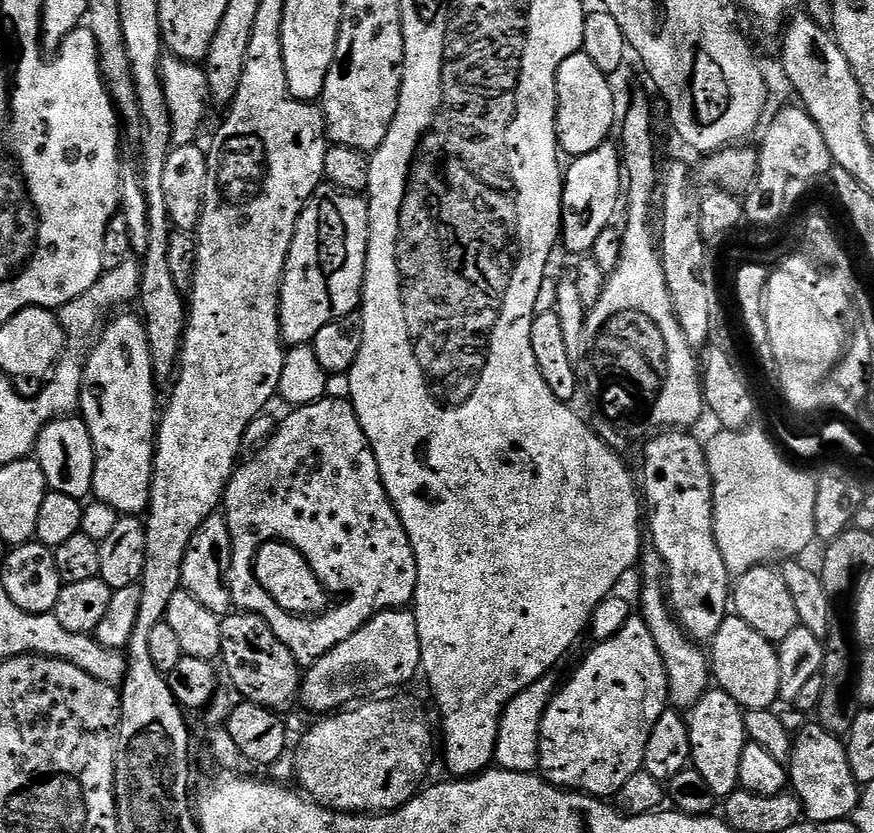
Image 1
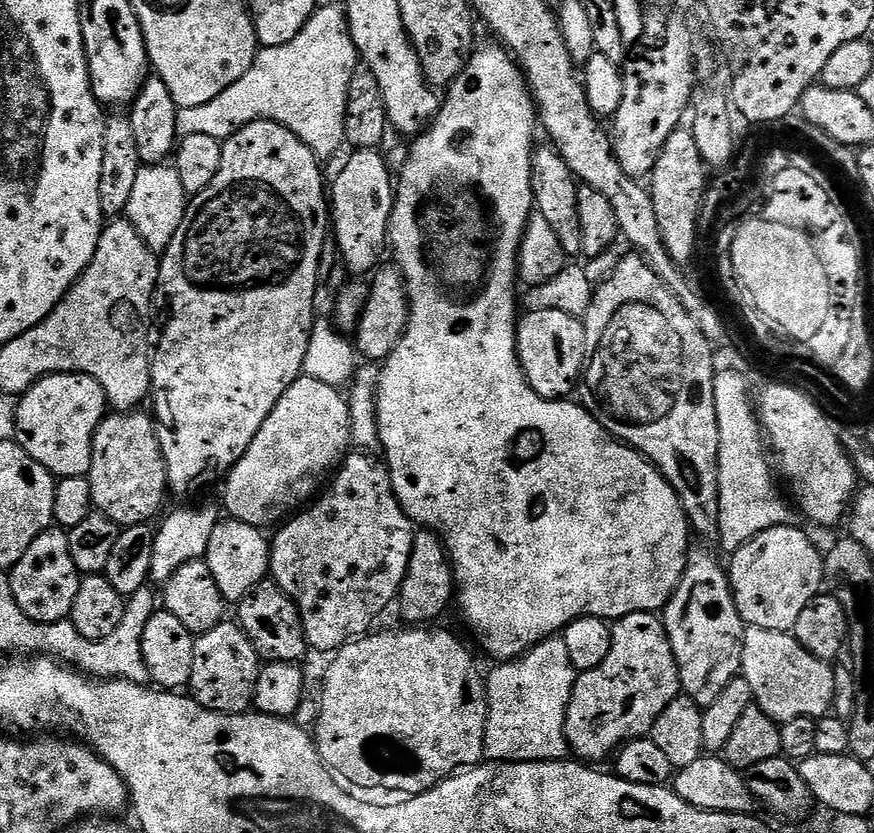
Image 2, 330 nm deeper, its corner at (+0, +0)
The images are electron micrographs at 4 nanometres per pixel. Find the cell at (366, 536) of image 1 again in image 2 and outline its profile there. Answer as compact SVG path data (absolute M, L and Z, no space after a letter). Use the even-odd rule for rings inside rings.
M356 450L345 456L327 485L328 493L326 488L315 503L283 521L275 529L276 537L273 535L270 540L271 579L299 605L308 643L315 651L317 648L320 654L335 653L351 640L373 631L372 623L387 610L388 603L391 600L393 603L400 595L416 541L414 521L400 505L387 463L383 459L375 460L372 456L375 455L364 450Z

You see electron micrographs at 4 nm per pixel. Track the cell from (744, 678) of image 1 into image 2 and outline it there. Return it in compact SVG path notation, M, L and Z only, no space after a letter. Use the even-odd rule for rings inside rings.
M745 627L740 670L746 682L750 682L754 703L779 725L803 716L821 718L829 715L833 707L833 665L823 656L815 656L809 648L802 647L792 632Z

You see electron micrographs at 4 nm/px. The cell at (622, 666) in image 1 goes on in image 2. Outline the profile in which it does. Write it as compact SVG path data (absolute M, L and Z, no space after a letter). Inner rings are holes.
M635 612L629 616L623 616L622 619L615 621L615 623L612 624L612 645L610 646L610 654L606 654L606 662L602 662L602 666L594 666L594 670L579 673L576 677L576 685L572 691L567 714L568 747L573 753L577 752L575 755L584 762L604 760L608 755L609 759L617 749L627 744L629 740L639 740L647 737L649 733L651 733L654 722L658 722L658 714L662 714L662 710L666 710L666 706L670 706L670 702L674 702L674 698L681 695L681 692L680 666L676 662L676 655L672 649L672 643L668 640L668 632L664 628L663 619L654 612Z

